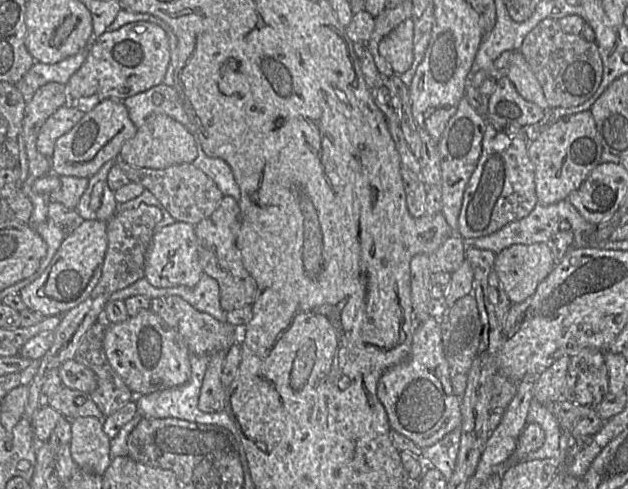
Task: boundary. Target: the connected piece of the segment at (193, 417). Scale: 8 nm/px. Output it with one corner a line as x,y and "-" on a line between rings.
190,355
191,377
182,386
174,387
162,391
157,391
145,396
137,396
134,399
137,403
137,413
143,418
177,418
200,424
215,424
229,429
234,434
238,434
238,428
232,417
226,411
217,413
205,413
198,408
198,401
201,392
203,379
209,364
210,357
200,355

